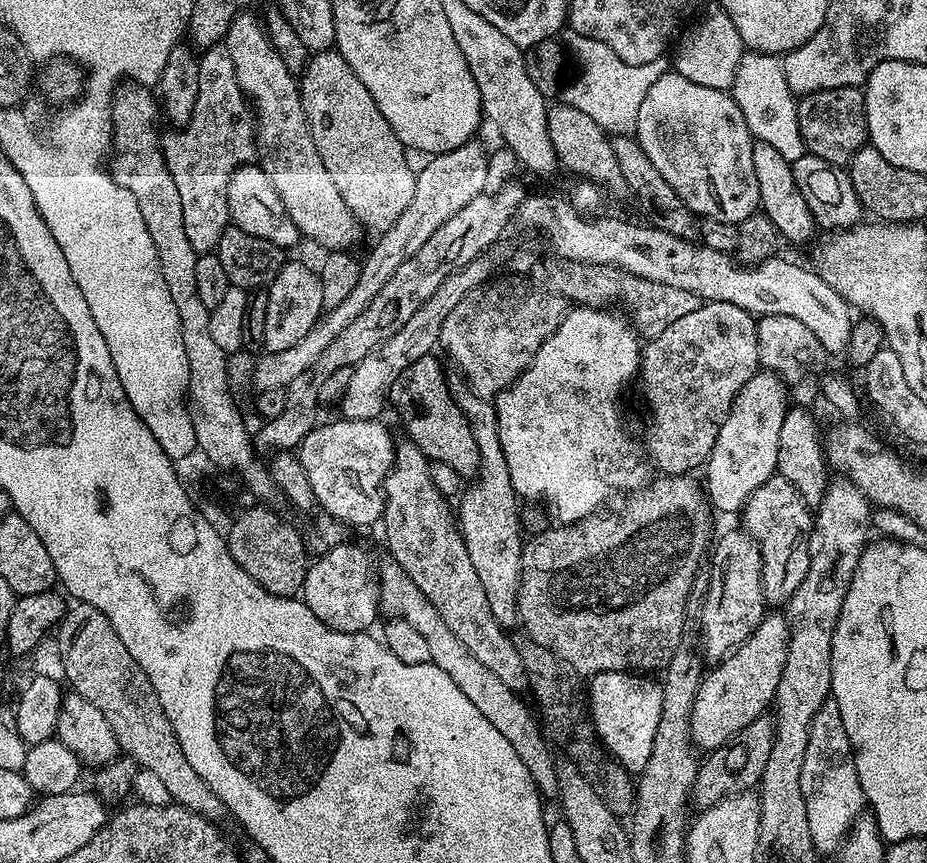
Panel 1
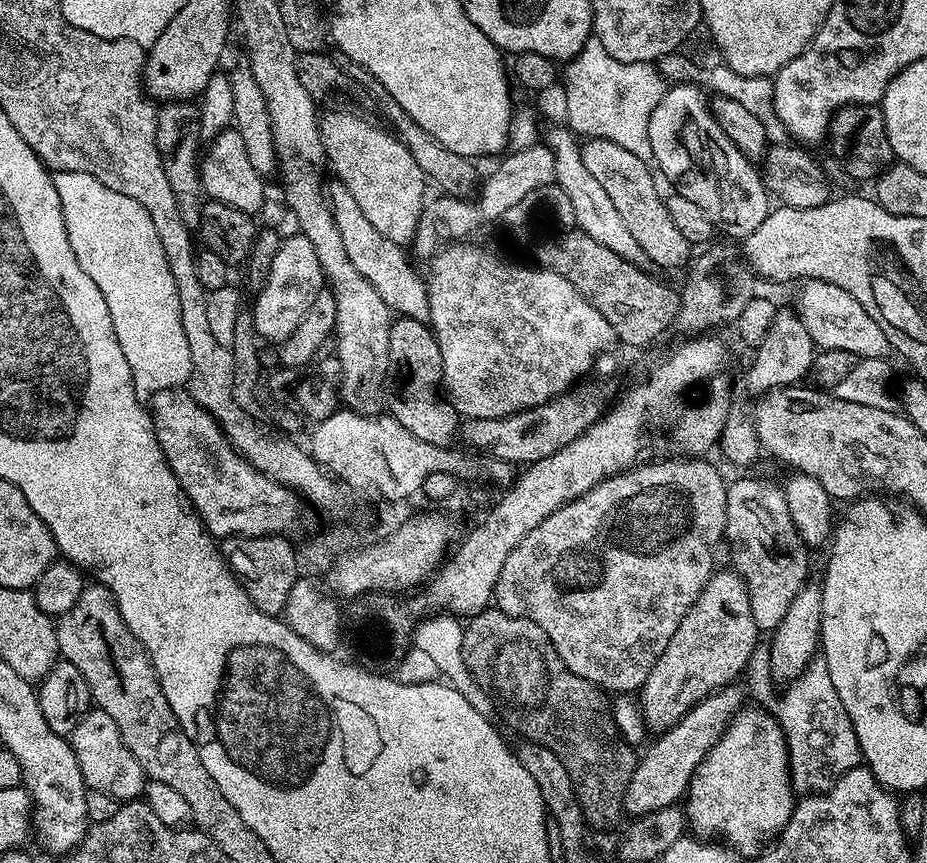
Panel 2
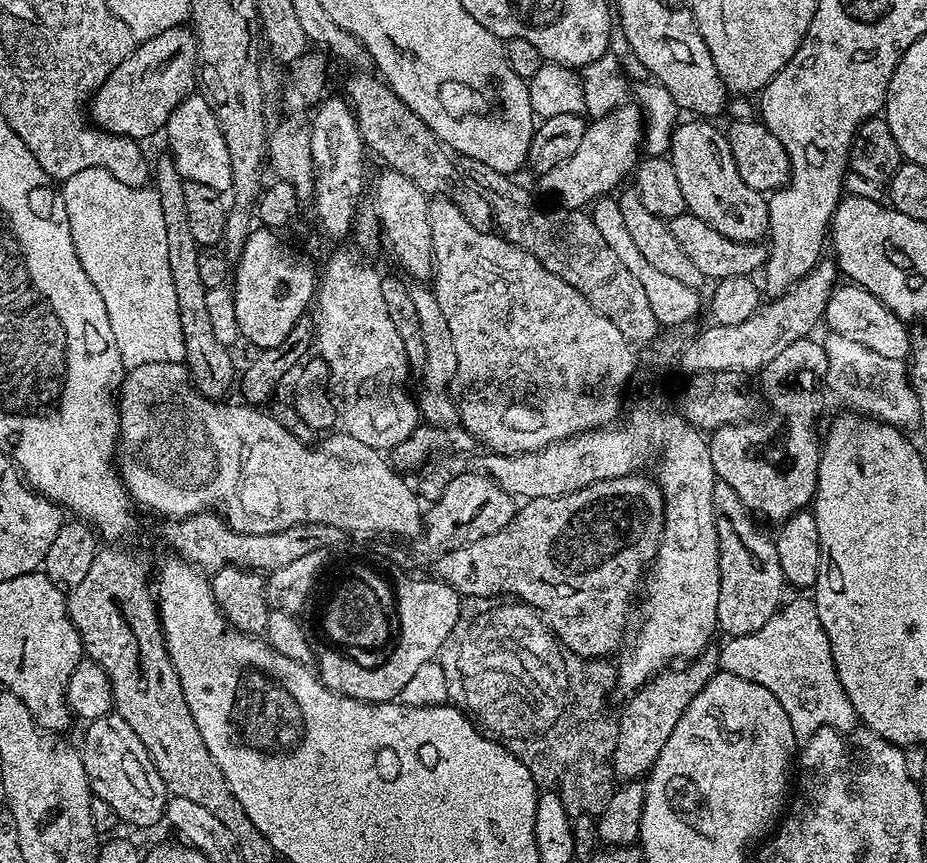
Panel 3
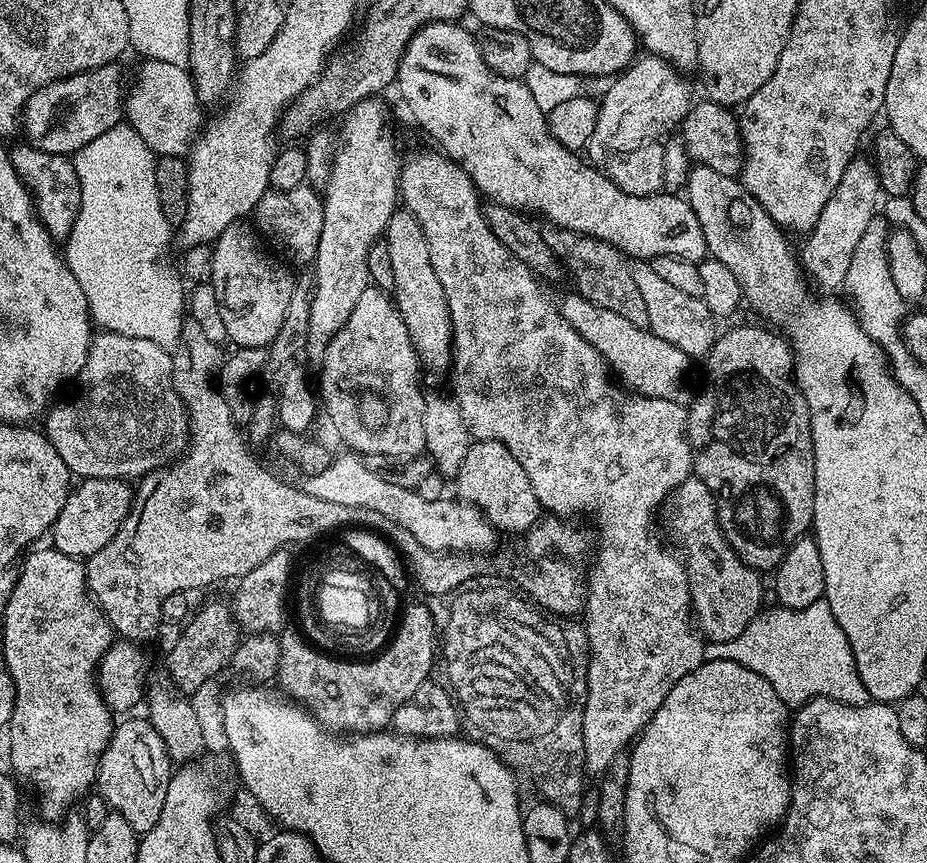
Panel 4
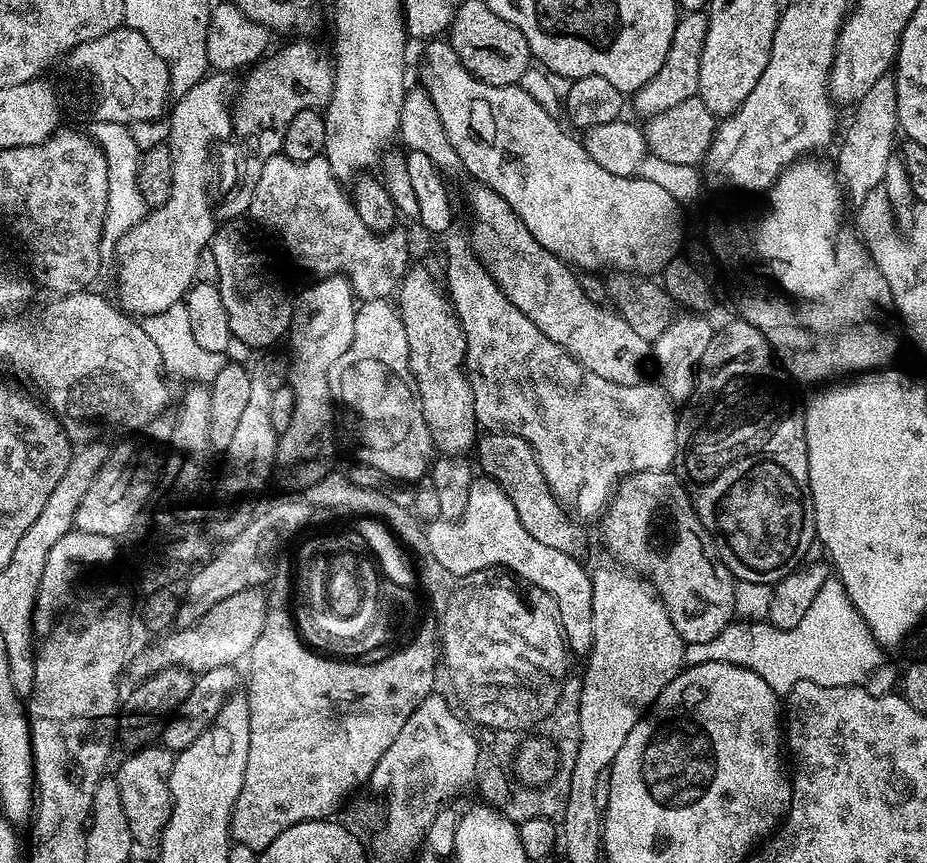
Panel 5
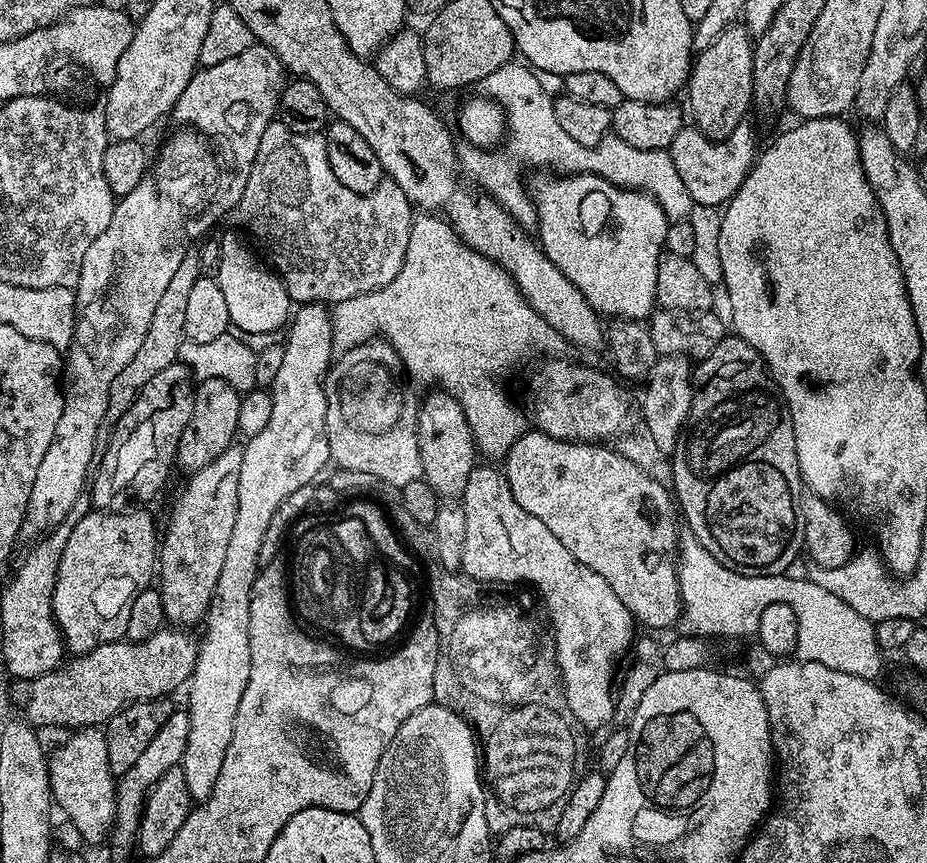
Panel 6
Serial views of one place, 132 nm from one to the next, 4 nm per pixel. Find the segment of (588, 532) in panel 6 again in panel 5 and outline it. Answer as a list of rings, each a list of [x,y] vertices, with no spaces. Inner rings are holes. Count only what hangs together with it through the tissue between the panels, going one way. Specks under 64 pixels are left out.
[[[488,432],[479,437],[474,448],[475,455],[480,455],[480,464],[484,467],[483,475],[498,482],[498,486],[514,502],[518,518],[527,532],[542,546],[551,546],[553,550],[562,550],[562,554],[580,558],[584,552],[584,532],[579,523],[566,511],[549,488],[546,478],[536,461],[532,448],[523,440],[509,432]],[[675,471],[636,472],[633,476],[623,477],[608,503],[602,523],[604,544],[612,551],[611,559],[656,587],[660,600],[666,606],[666,614],[670,614],[670,622],[674,622],[674,630],[678,630],[685,644],[710,642],[710,638],[718,638],[718,634],[733,623],[737,581],[727,566],[717,563],[712,537],[702,526],[688,491]]]

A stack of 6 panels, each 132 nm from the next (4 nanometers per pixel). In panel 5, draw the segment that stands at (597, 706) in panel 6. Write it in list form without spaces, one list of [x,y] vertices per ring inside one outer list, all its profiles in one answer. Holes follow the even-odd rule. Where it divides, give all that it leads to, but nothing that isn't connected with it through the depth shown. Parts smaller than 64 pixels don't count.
[[[487,478],[473,479],[470,486],[470,499],[466,501],[466,510],[455,522],[432,522],[427,525],[427,536],[430,550],[438,558],[441,565],[454,576],[470,576],[481,570],[492,570],[497,564],[500,568],[509,568],[516,576],[529,580],[541,593],[551,596],[558,606],[560,624],[564,628],[564,639],[573,653],[587,654],[592,651],[592,577],[589,569],[580,565],[581,561],[570,554],[562,554],[562,550],[553,550],[551,546],[542,546],[527,532],[526,526],[518,518],[518,510],[514,510],[514,502],[510,502],[507,494],[500,489],[498,482]]]

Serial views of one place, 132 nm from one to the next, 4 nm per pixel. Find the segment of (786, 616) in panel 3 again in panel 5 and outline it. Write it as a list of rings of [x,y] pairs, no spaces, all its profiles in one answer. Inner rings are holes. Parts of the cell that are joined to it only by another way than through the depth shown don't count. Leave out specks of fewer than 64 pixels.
[[[829,578],[818,590],[810,610],[802,622],[790,630],[776,628],[773,624],[762,620],[742,620],[728,624],[718,638],[710,638],[710,642],[694,642],[684,646],[685,665],[705,664],[706,662],[722,662],[742,666],[746,670],[754,670],[770,690],[774,690],[777,697],[787,697],[788,691],[798,682],[818,682],[818,686],[846,686],[847,688],[864,688],[875,696],[887,696],[897,687],[898,672],[892,669],[892,664],[887,660],[885,649],[874,638],[870,626],[858,614],[854,602],[846,594],[842,582],[838,578]]]

